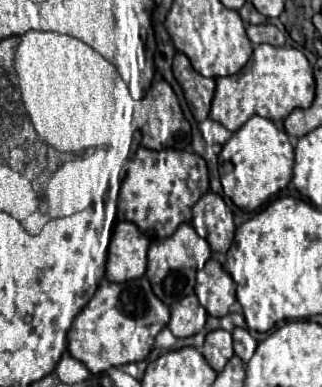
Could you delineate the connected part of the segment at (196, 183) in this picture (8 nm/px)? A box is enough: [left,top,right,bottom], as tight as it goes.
[116,147,208,239]

